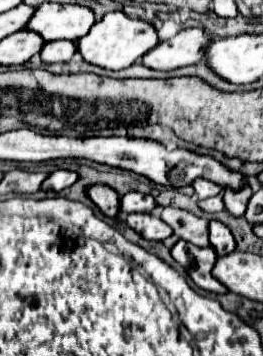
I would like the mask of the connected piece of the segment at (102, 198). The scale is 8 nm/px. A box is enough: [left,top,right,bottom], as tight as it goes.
[87,185,119,217]

